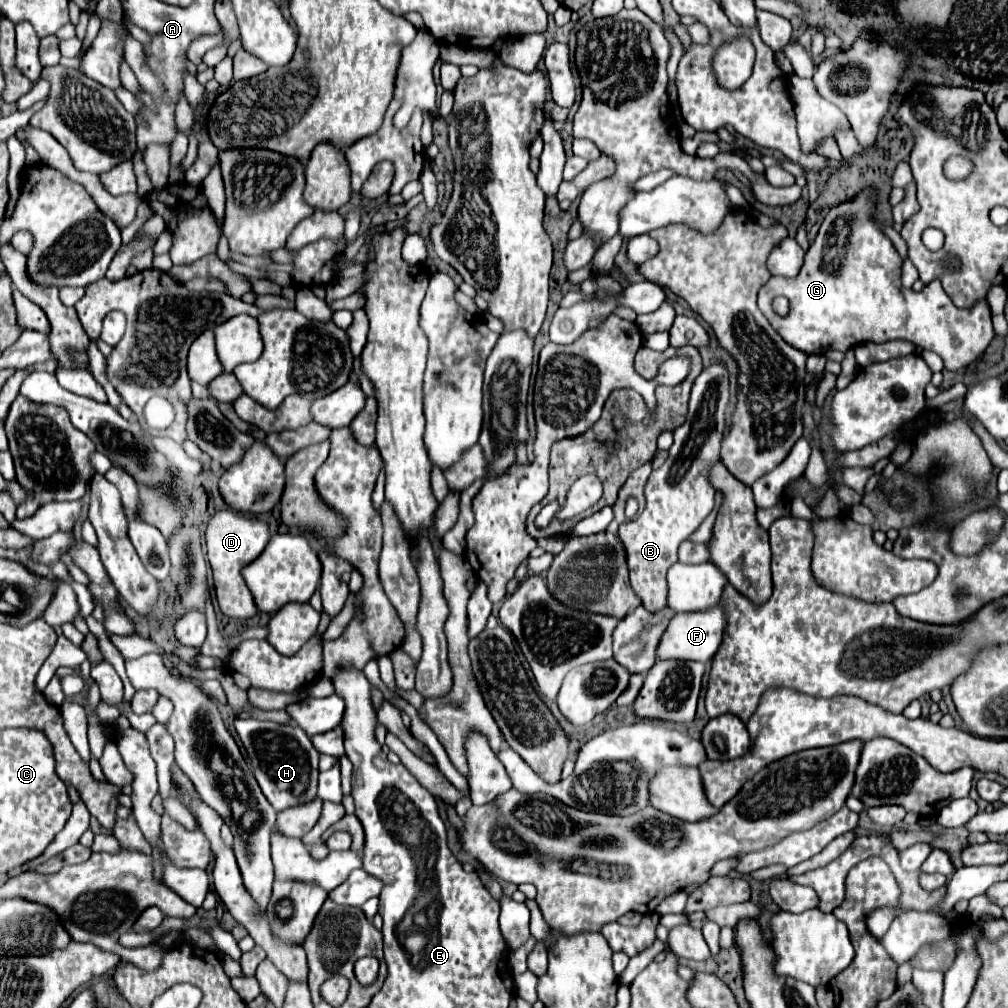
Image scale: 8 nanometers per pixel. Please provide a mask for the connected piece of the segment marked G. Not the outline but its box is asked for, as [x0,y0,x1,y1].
[758,196,994,370]

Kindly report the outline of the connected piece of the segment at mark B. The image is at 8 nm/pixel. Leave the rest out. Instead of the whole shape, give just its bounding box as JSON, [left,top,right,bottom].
[618,366,728,612]

